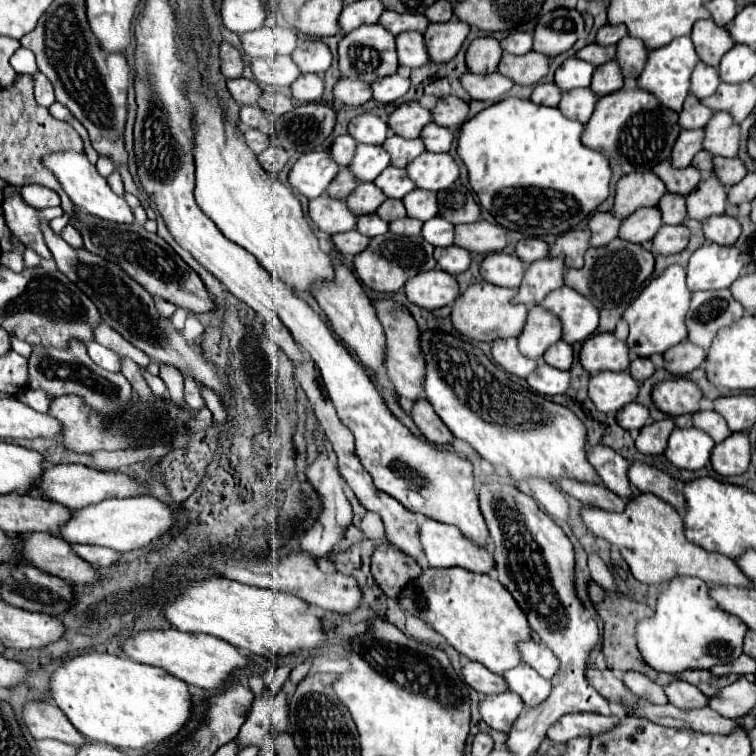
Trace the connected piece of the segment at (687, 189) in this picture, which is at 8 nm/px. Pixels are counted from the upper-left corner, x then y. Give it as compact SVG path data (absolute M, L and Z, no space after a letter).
M668 161L656 165L652 169L666 185L666 189L670 193L680 193L680 195L688 195L696 189L698 181L700 181L700 173L694 167L686 167L686 169L674 169Z

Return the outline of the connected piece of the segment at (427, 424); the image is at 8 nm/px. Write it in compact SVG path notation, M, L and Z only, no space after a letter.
M418 399L412 407L410 407L412 419L418 425L418 429L422 431L422 435L434 443L434 445L450 445L454 441L454 435L450 433L450 429L442 423L442 419L434 413L432 405L426 399Z

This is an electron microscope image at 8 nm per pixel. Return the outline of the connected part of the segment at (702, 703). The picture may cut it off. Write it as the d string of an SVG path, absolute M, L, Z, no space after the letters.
M674 681L674 683L666 685L664 691L666 691L670 703L676 707L692 709L692 707L706 707L708 705L708 697L698 687L684 683L684 681Z

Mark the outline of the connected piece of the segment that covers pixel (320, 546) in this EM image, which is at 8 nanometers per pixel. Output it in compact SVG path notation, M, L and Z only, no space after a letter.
M318 427L318 443L320 443L320 457L310 463L306 475L310 479L310 483L316 487L316 491L320 493L322 501L324 501L324 511L318 519L318 525L312 525L302 537L300 537L300 547L310 553L312 557L316 557L318 561L326 559L326 555L338 545L340 537L342 537L342 531L350 525L350 519L352 519L352 509L350 509L350 503L346 499L346 493L344 493L344 479L338 475L334 463L330 461L332 459L332 453L330 453L330 447L326 445L326 437L322 433L322 427Z

